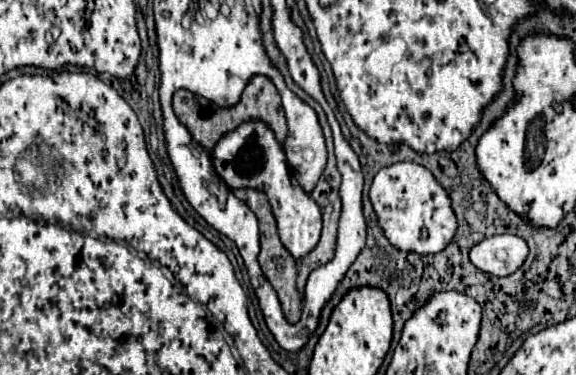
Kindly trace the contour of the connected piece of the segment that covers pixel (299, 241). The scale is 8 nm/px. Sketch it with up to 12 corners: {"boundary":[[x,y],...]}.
{"boundary":[[265,123],[213,149],[229,189],[265,191],[295,261],[315,249],[321,211],[293,185]]}

